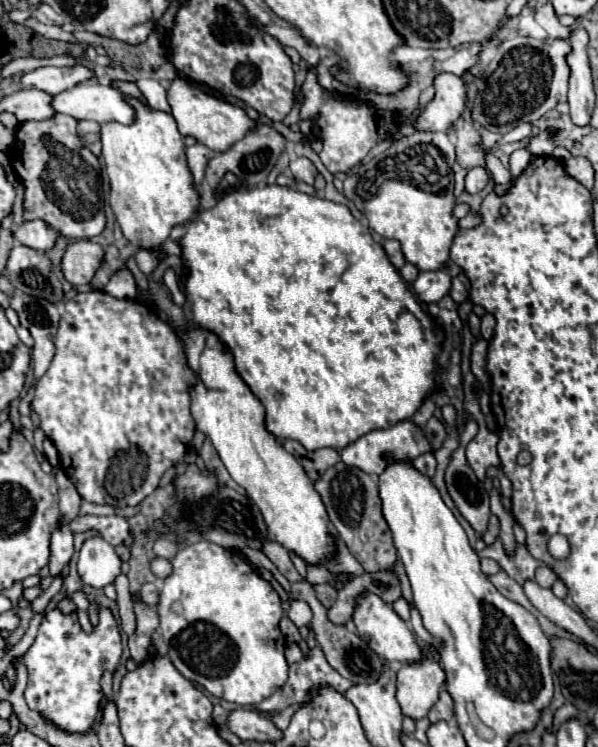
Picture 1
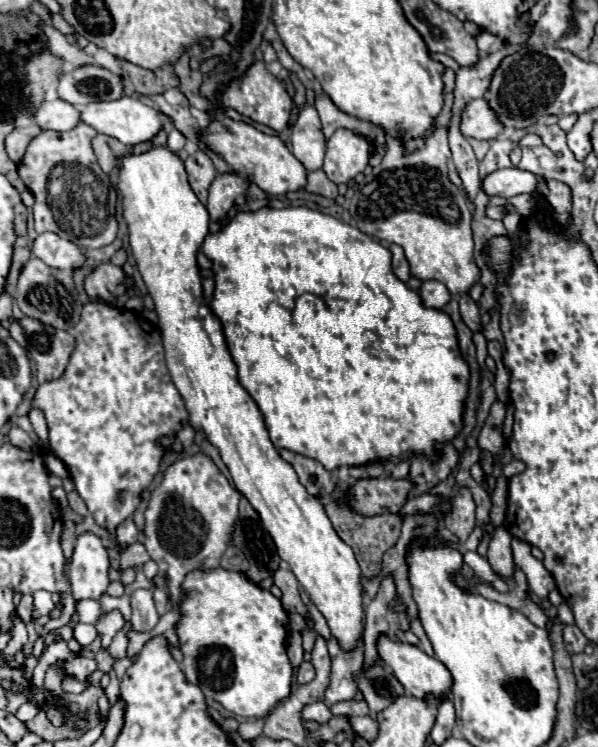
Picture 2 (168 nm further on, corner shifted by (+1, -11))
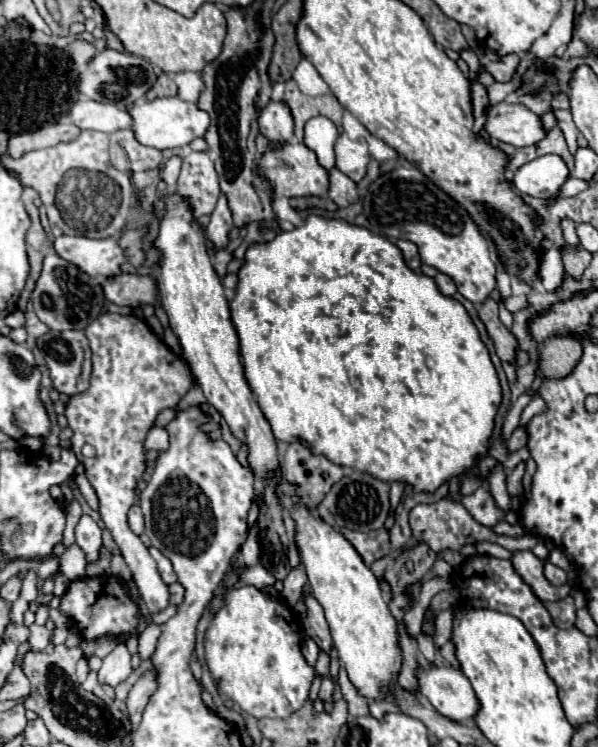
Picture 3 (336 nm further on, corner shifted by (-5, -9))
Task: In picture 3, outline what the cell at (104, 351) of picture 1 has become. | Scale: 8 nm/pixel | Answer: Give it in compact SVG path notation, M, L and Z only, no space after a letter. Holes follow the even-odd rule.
M106 312L86 328L86 336L92 348L94 370L90 388L78 396L72 396L66 406L66 420L74 430L70 440L72 450L84 464L88 482L98 494L104 526L112 532L126 564L130 566L142 602L150 612L158 612L170 604L170 592L162 582L148 548L128 528L126 516L134 504L136 482L146 470L144 438L152 428L158 412L176 406L178 400L190 390L192 374L188 364L182 362L150 330L146 320L138 316Z

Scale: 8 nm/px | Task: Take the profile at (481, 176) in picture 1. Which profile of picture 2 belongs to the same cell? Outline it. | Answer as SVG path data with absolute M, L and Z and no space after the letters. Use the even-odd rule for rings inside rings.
M502 168L496 170L492 174L488 174L482 180L482 190L488 196L516 196L516 194L524 194L524 192L534 192L538 180L532 172L526 170L518 170L518 168Z

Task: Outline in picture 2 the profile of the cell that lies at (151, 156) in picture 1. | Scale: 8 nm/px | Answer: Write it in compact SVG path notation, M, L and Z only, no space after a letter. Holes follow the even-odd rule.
M166 146L118 158L122 216L128 224L130 248L142 280L156 304L158 326L172 382L184 398L194 430L204 432L228 466L236 490L248 498L270 532L278 556L290 566L316 608L326 616L344 650L356 648L364 630L360 566L354 552L334 532L320 500L298 482L294 468L280 458L268 438L264 418L238 382L222 324L202 306L202 284L196 250L208 234L210 214L190 188L184 162Z

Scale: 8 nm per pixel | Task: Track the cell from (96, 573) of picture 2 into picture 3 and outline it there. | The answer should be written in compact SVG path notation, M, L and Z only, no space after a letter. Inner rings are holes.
M82 514L76 526L76 544L84 550L88 562L94 562L100 556L100 546L102 546L100 526L86 514Z

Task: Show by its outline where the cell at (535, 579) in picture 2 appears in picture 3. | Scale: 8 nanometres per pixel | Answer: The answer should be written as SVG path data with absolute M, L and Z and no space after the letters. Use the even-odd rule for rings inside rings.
M548 560L544 562L544 574L546 574L546 578L548 578L554 586L562 586L562 584L566 584L566 572L564 572L562 568L550 564Z

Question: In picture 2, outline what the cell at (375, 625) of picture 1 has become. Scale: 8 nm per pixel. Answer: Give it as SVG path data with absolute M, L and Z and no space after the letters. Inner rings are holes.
M380 634L376 640L376 648L378 648L378 656L380 660L392 668L394 676L400 680L400 684L404 686L406 694L412 694L416 698L424 698L428 692L432 692L436 698L444 696L450 686L452 686L452 676L448 672L448 668L444 668L444 664L440 664L436 658L428 656L426 652L422 652L418 646L406 644L402 640L396 640L388 634Z

